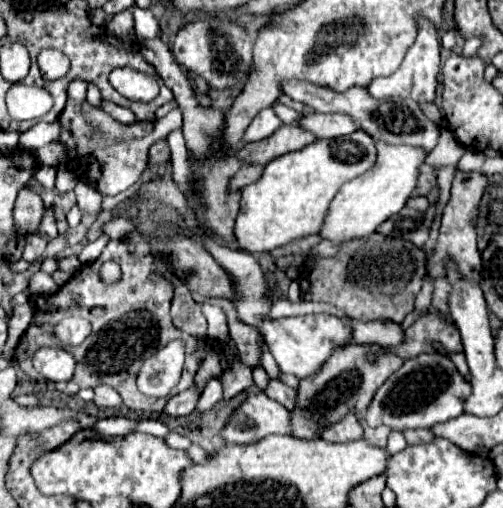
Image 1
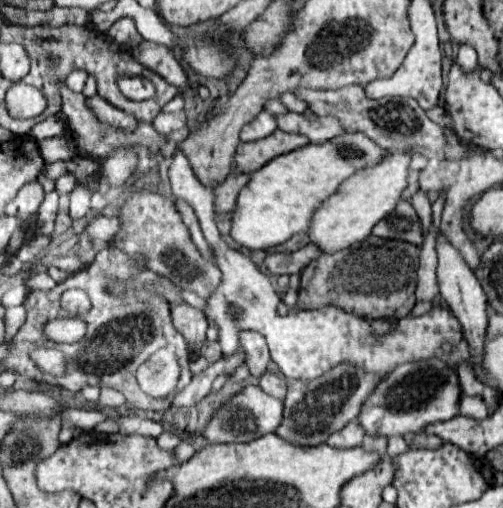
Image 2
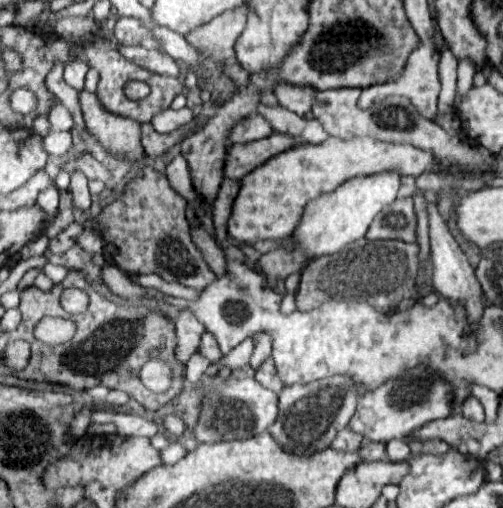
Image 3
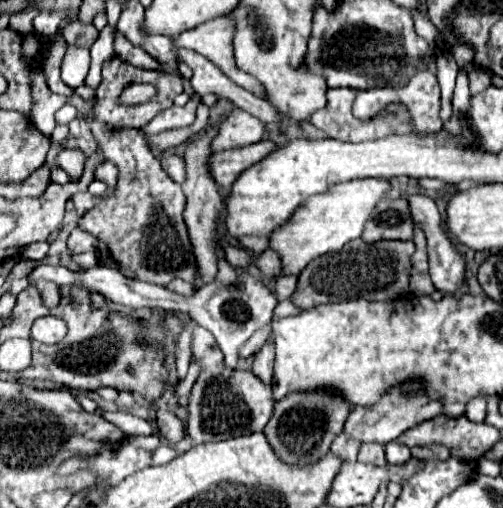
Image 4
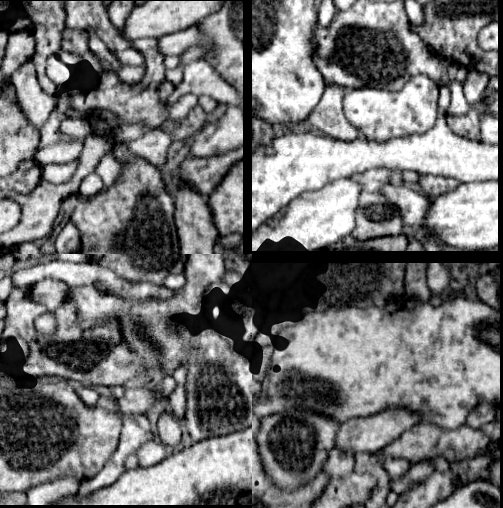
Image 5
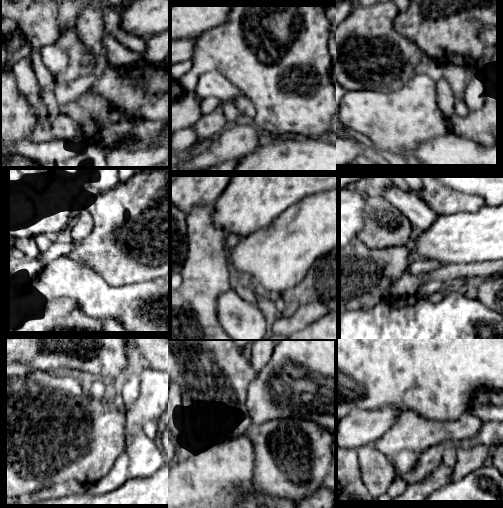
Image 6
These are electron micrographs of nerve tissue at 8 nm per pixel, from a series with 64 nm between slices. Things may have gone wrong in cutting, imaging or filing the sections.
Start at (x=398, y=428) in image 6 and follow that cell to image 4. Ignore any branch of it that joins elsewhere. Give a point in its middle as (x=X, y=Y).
(x=469, y=441)

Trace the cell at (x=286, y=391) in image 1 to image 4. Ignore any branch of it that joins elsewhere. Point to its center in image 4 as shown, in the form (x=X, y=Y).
(x=264, y=362)

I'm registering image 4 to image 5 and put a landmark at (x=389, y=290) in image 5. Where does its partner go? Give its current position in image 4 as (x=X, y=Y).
(x=393, y=281)

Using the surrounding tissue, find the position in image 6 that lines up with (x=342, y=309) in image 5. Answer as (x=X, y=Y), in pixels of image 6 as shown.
(x=349, y=312)

